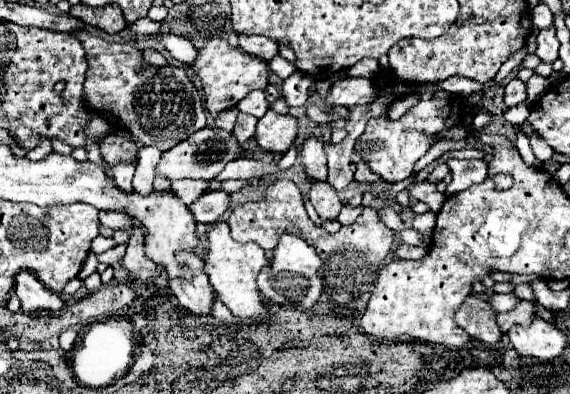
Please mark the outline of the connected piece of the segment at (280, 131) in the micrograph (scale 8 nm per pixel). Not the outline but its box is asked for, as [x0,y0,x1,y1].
[256,110,298,152]

